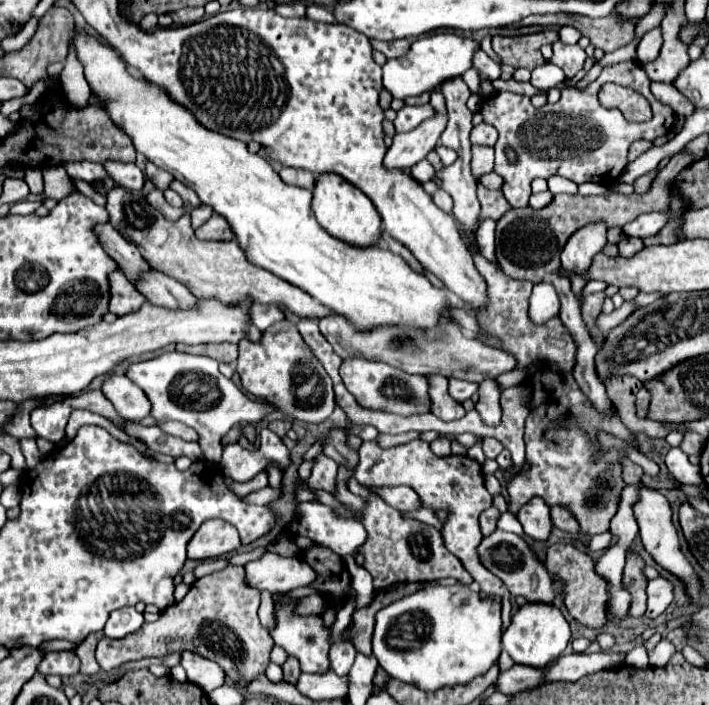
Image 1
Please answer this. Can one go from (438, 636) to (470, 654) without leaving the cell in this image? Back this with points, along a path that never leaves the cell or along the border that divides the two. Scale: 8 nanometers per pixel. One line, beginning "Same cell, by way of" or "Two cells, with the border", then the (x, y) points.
Same cell, by way of (463, 655)

